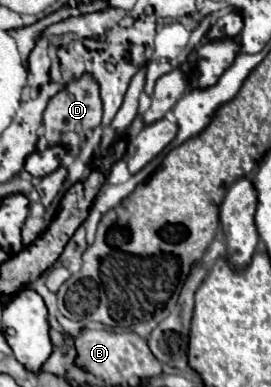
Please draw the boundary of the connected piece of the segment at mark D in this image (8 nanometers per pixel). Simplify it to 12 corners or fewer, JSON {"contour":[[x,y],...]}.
{"contour":[[74,79],[44,109],[48,145],[74,149],[102,121],[100,87]]}

